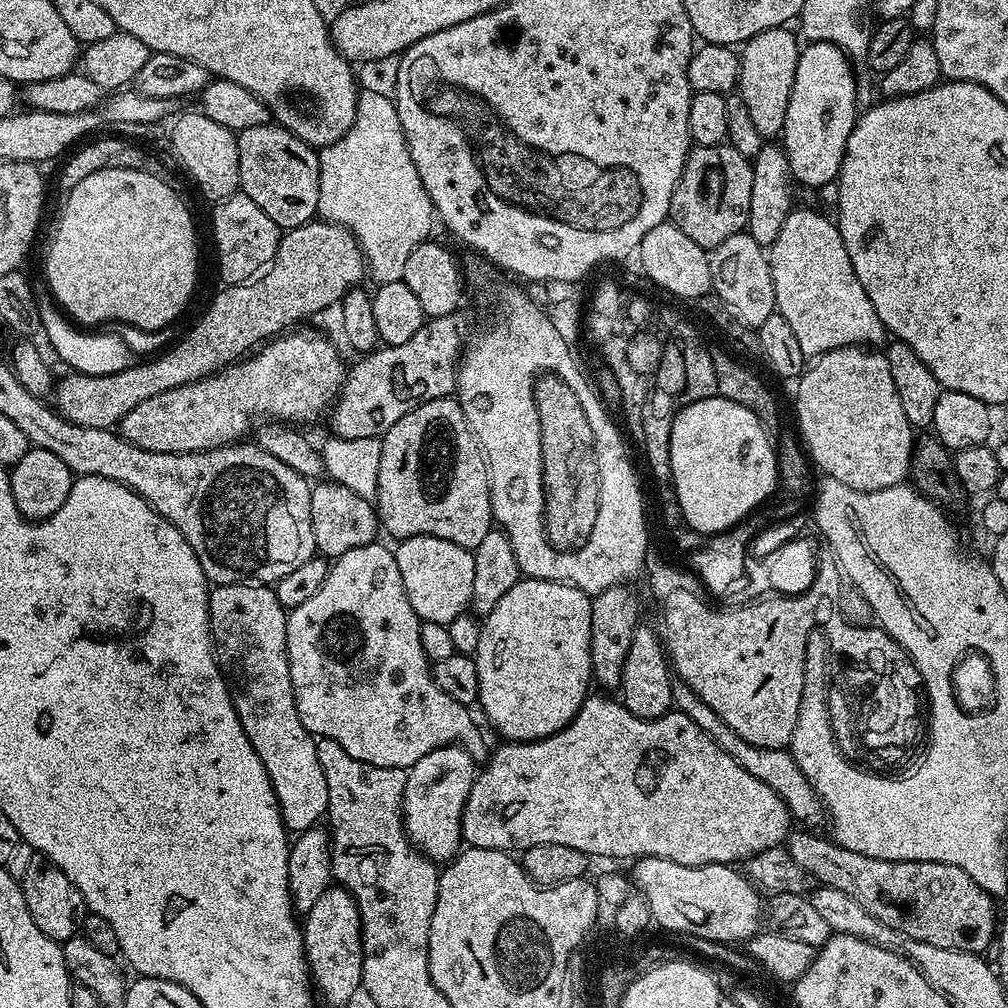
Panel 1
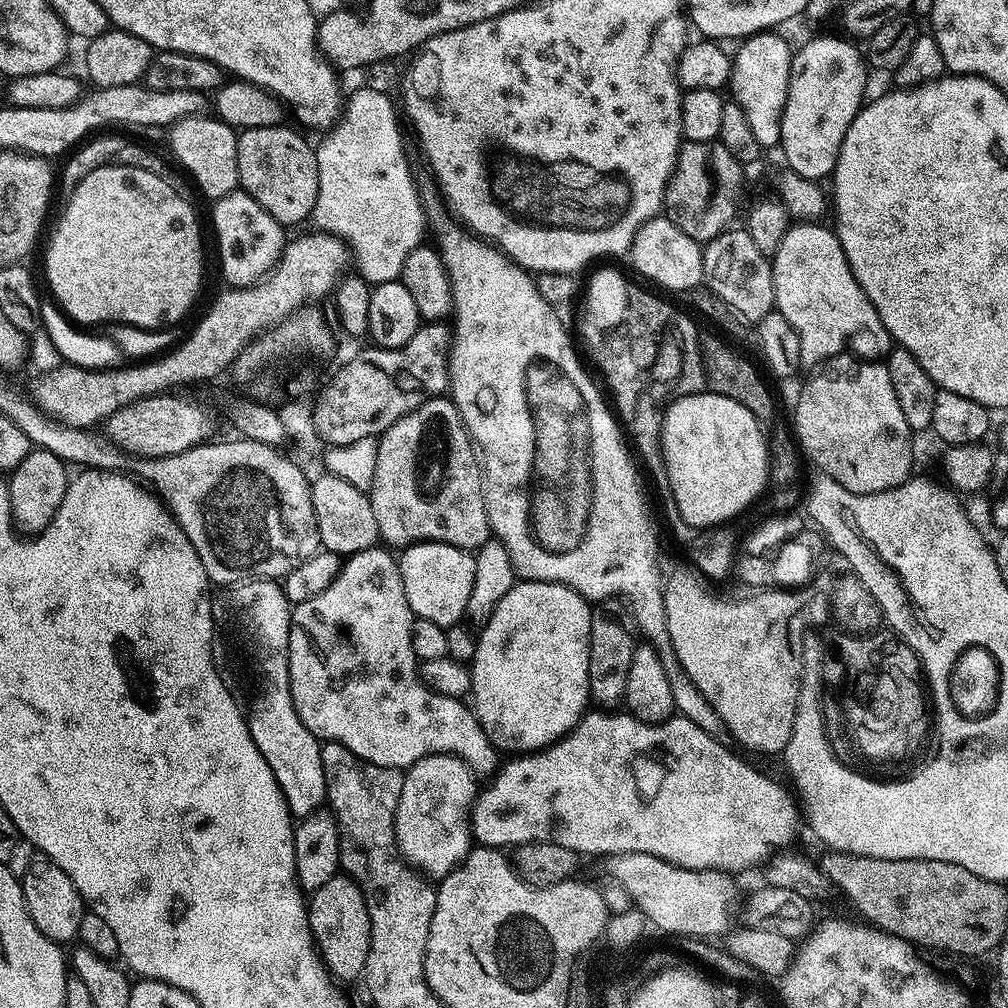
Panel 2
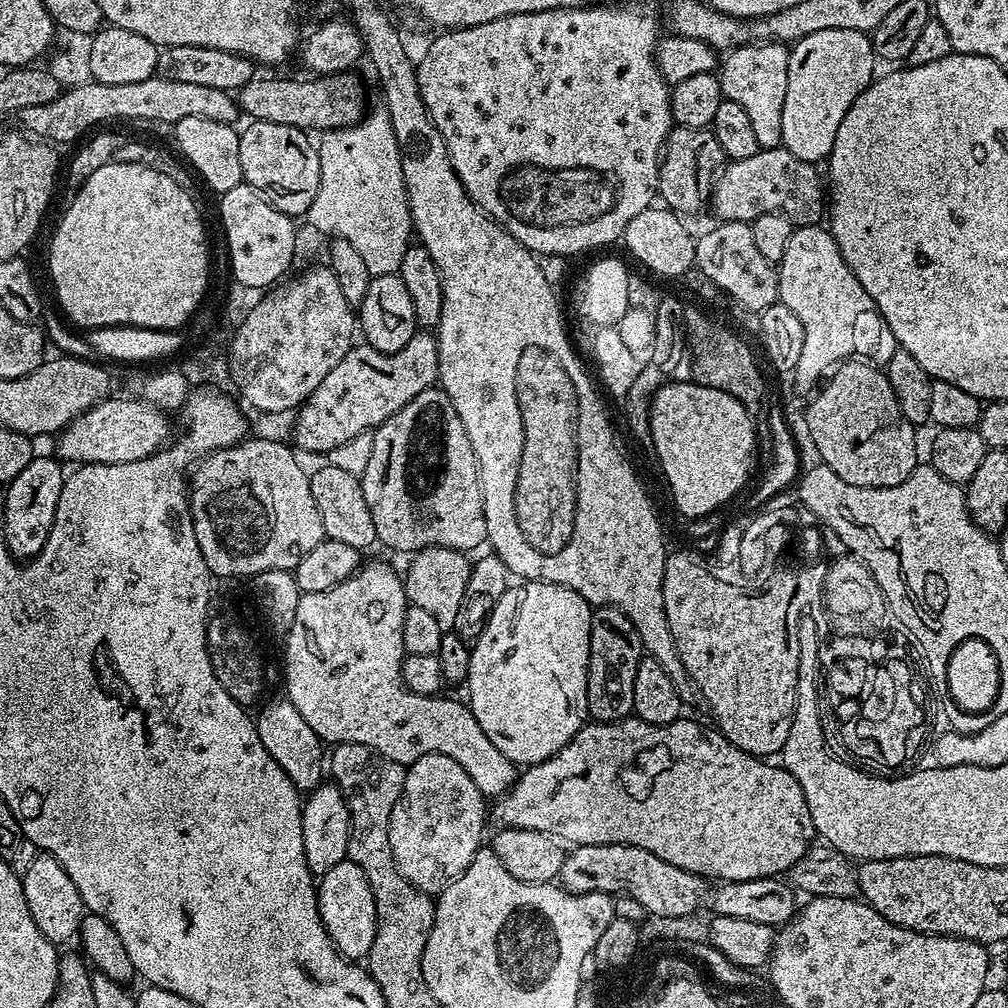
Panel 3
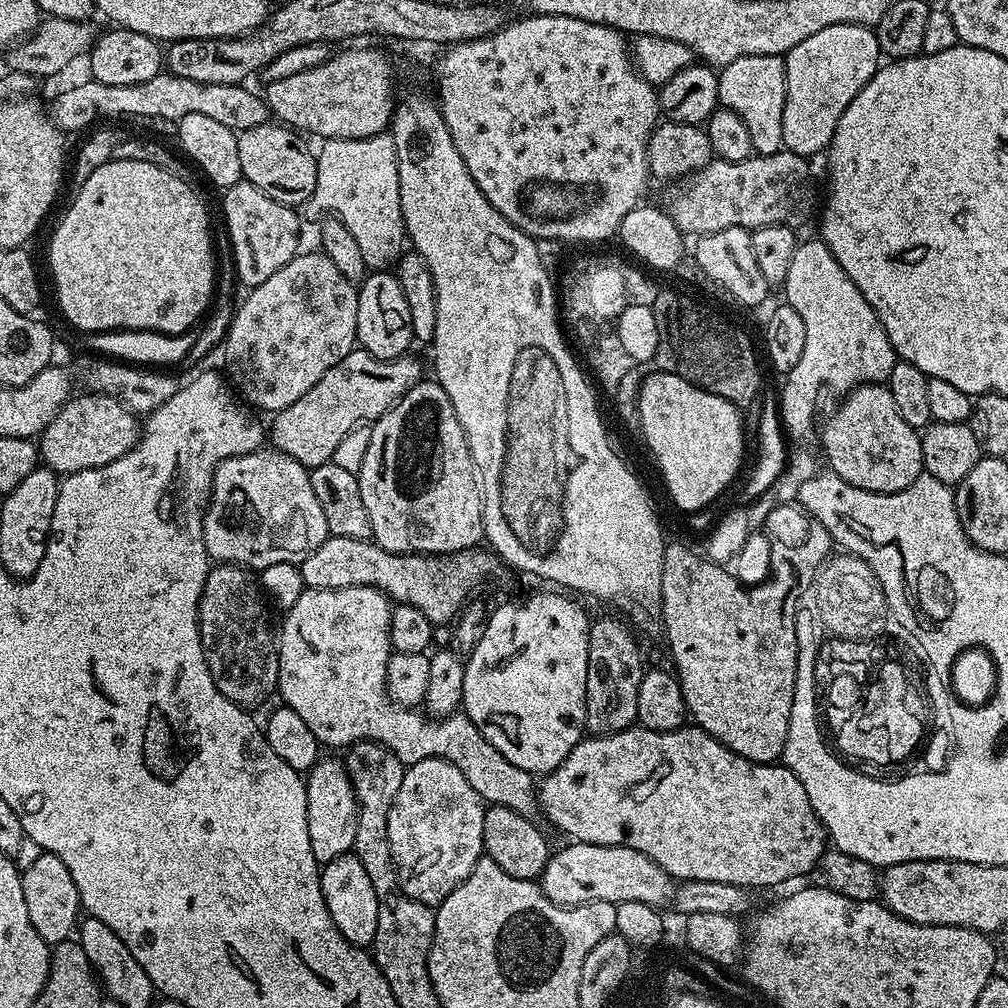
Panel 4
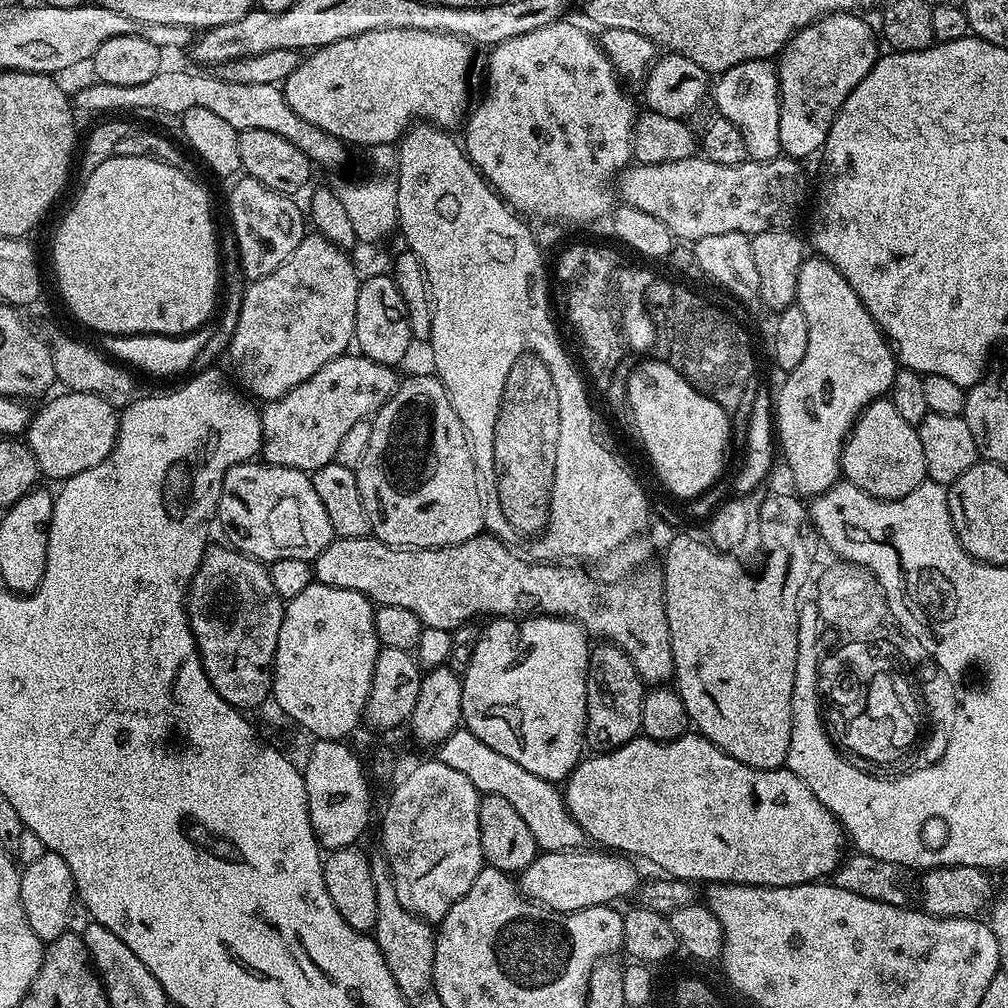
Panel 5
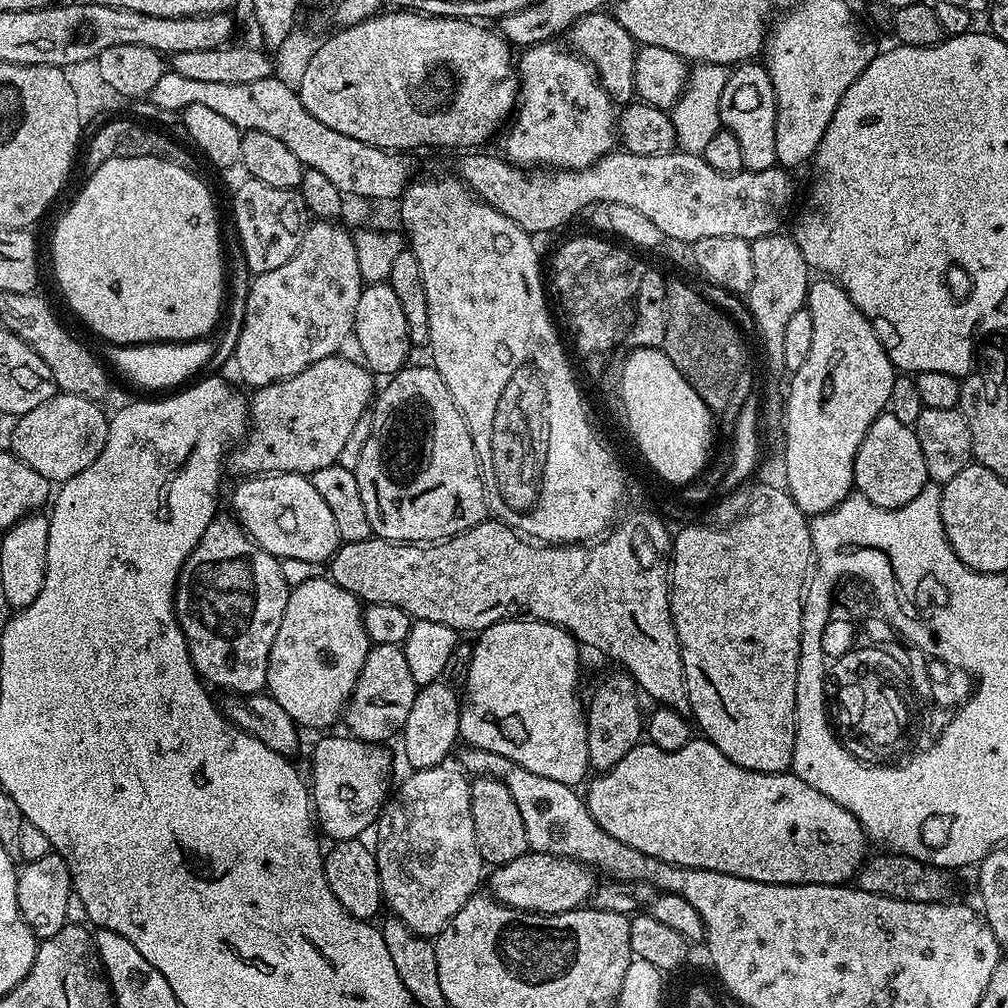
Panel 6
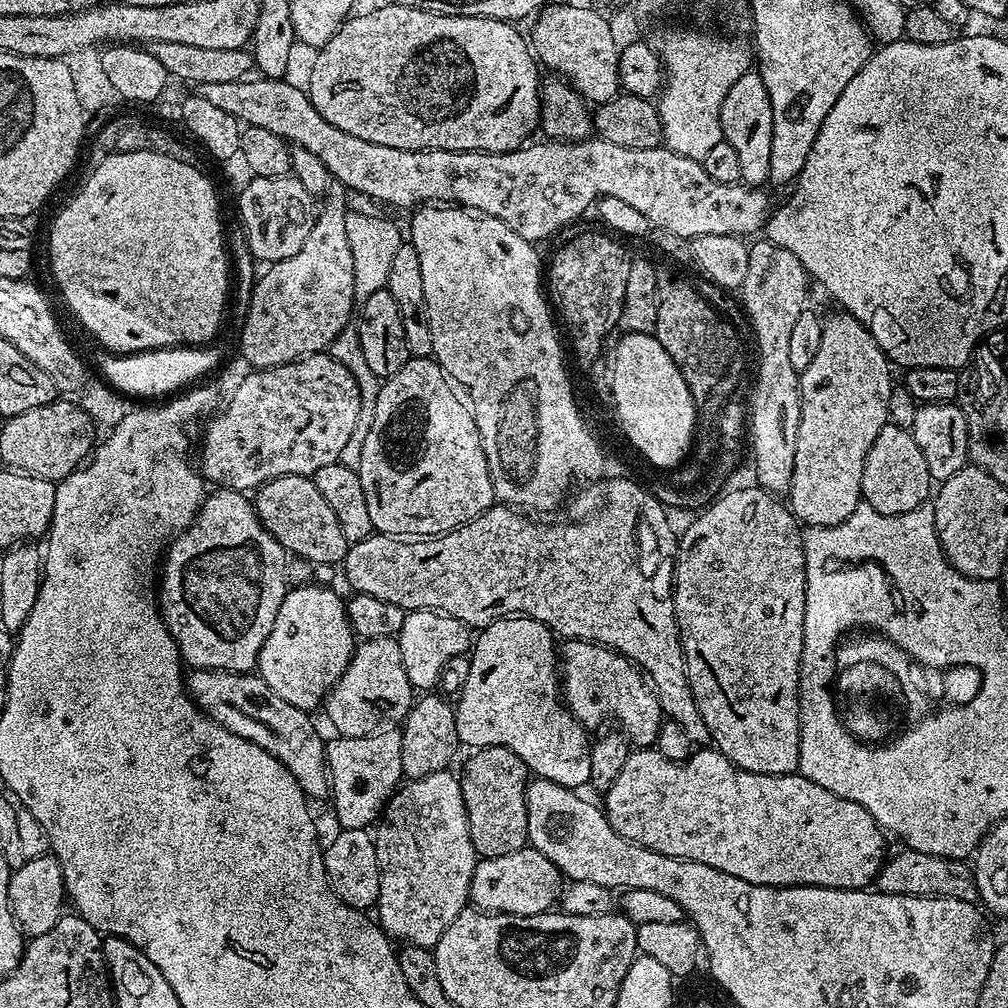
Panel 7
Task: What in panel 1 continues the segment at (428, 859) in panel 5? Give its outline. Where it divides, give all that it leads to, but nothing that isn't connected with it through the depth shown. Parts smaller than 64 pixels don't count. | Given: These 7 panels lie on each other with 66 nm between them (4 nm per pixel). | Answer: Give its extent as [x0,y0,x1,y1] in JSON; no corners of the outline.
[403,744,478,862]

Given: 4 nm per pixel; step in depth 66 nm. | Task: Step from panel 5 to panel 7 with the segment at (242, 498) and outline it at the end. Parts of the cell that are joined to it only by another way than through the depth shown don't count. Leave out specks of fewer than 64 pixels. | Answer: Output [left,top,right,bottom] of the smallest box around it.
[254,476,349,564]

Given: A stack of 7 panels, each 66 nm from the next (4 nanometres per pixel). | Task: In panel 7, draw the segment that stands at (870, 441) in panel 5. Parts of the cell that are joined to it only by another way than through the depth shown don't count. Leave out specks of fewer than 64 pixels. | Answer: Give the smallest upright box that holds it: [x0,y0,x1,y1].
[860,422,933,516]

